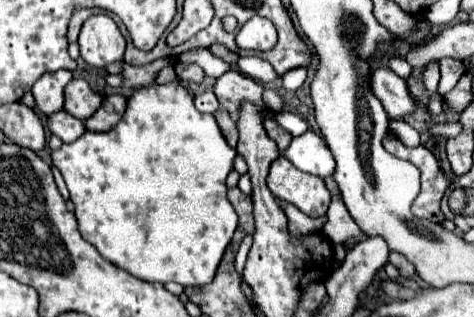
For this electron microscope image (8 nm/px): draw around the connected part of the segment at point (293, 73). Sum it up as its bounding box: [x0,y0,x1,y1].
[281,68,307,90]

